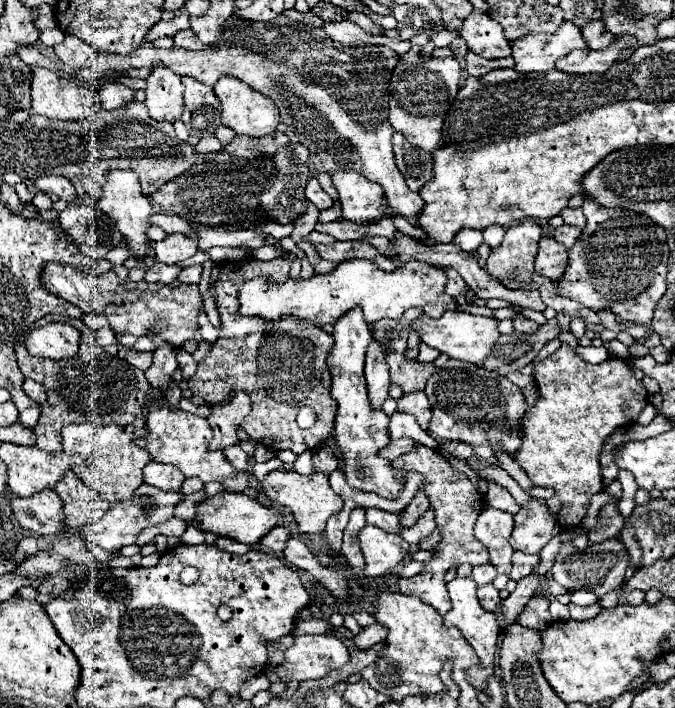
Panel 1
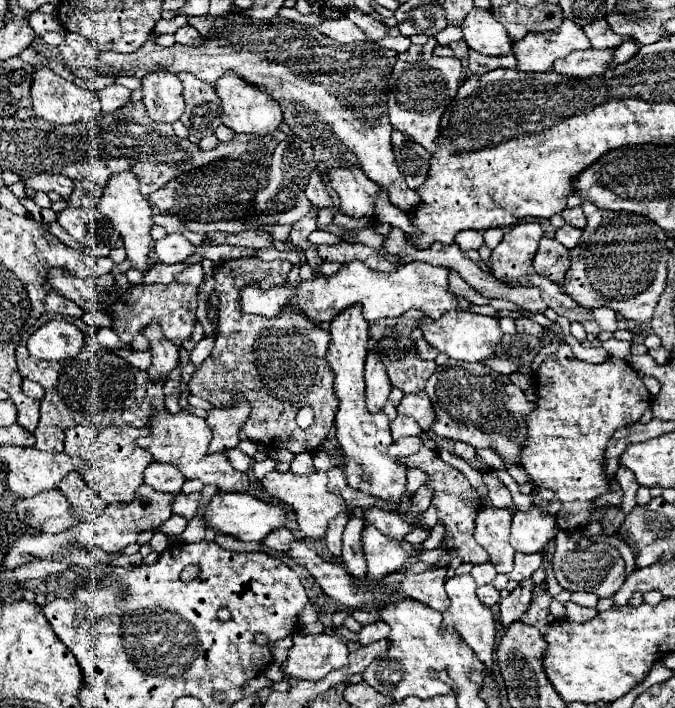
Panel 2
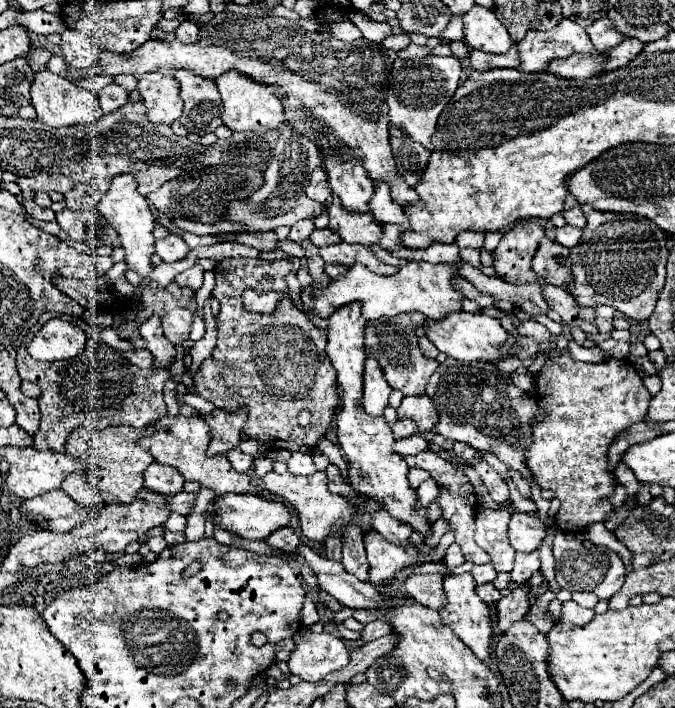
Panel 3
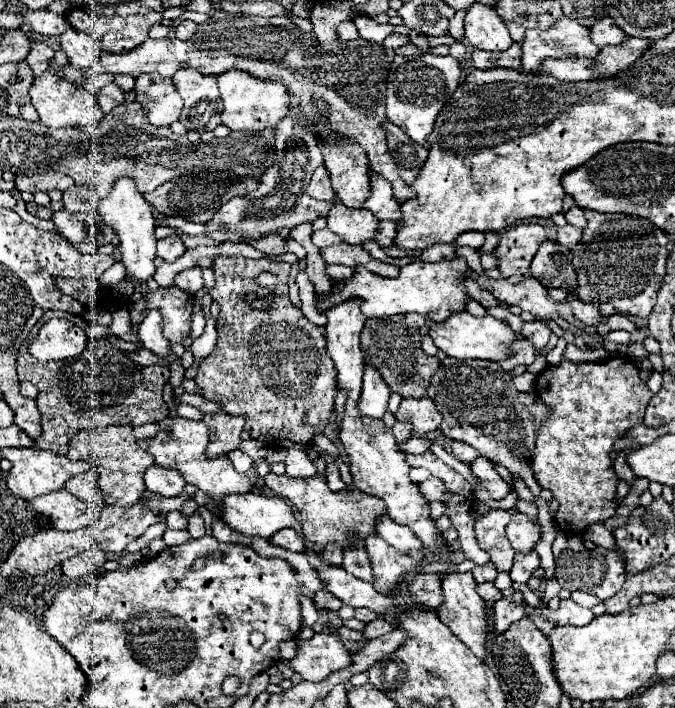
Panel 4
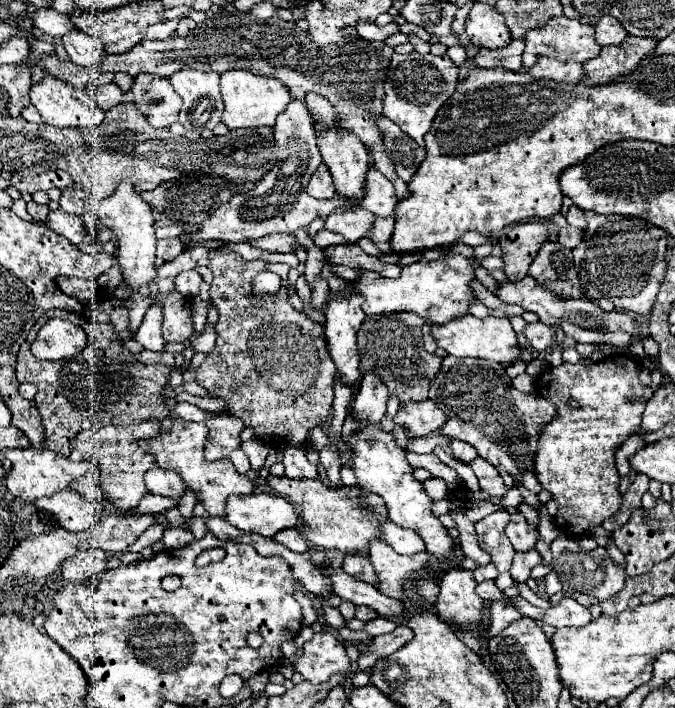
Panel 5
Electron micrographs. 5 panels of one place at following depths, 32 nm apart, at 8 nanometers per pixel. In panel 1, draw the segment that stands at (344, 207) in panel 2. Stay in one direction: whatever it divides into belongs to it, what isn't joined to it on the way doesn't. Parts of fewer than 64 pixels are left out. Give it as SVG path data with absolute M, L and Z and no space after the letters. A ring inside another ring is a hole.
M334 172L334 186L342 202L342 218L356 224L372 224L386 216L384 190L356 172Z

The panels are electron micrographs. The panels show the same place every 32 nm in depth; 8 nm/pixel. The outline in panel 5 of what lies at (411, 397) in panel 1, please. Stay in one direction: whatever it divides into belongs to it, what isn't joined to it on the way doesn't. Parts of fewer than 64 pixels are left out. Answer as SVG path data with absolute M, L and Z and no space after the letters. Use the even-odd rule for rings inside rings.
M410 400L400 404L394 422L408 426L410 438L422 438L444 426L444 412L440 412L440 408L436 408L432 400L422 400L422 402Z

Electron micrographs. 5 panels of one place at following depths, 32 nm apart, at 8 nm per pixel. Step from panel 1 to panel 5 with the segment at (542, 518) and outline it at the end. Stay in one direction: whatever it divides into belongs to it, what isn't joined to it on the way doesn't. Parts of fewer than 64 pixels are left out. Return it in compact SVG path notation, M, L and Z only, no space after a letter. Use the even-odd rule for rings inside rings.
M516 512L516 514L512 514L512 518L510 518L508 526L506 526L506 536L510 538L512 546L518 552L528 552L530 548L534 548L540 534L538 534L538 530L534 526L530 526L526 522L526 518L520 512Z

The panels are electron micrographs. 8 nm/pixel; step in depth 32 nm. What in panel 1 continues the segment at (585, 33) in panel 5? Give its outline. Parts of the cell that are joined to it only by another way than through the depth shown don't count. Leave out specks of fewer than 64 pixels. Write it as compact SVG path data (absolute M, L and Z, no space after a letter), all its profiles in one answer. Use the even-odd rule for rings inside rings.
M564 22L554 34L526 34L510 42L516 72L548 72L556 68L556 60L574 48L586 48L580 28Z

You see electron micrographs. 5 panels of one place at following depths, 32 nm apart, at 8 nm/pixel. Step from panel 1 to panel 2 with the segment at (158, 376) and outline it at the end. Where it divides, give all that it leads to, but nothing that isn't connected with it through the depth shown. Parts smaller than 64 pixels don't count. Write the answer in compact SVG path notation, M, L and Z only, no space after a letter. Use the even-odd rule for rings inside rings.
M150 324L148 328L144 328L144 336L152 344L150 348L152 366L148 368L150 380L160 380L160 376L170 376L170 372L178 364L178 348L174 344L168 344L168 340L164 340L158 324Z

